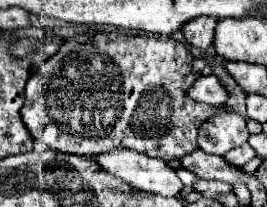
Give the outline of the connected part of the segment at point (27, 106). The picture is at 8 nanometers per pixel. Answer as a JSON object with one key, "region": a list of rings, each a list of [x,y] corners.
{"region":[[[88,33],[66,39],[62,47],[44,61],[44,65],[30,77],[26,85],[26,101],[22,107],[22,121],[34,139],[44,141],[50,149],[74,153],[82,157],[96,157],[110,149],[134,149],[164,161],[180,159],[198,149],[198,129],[214,113],[232,111],[226,105],[202,105],[186,97],[186,89],[194,85],[202,73],[192,69],[194,55],[186,43],[172,37],[136,37],[122,33]]]}

